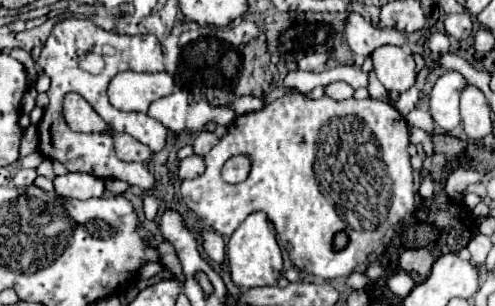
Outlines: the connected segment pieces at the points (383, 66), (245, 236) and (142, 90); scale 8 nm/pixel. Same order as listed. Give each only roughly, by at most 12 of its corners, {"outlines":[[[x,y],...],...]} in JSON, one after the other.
{"outlines":[[[404,49],[372,53],[374,73],[388,91],[406,93],[416,65]],[[252,213],[226,245],[232,281],[276,285],[282,251],[264,213]],[[124,71],[108,99],[122,111],[142,111],[174,91],[168,73]]]}

